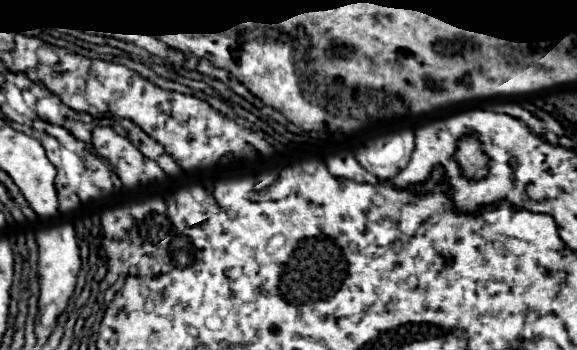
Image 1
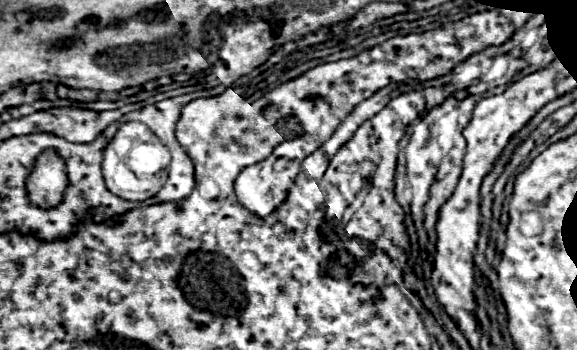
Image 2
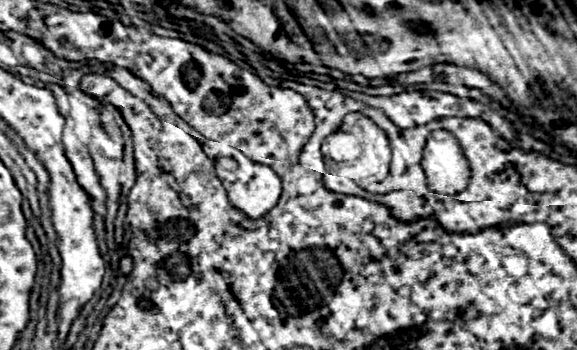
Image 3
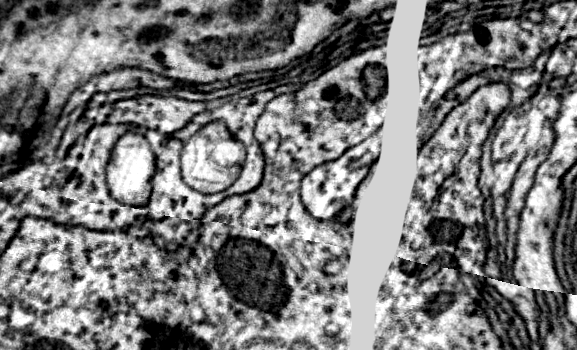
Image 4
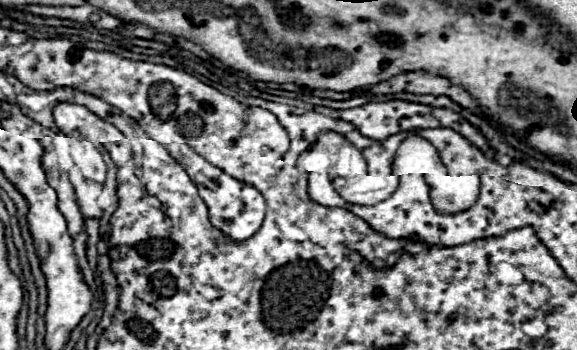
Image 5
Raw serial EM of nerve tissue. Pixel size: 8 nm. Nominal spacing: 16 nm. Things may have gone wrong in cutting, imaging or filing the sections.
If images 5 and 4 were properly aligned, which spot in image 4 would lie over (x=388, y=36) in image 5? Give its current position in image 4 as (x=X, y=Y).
(x=154, y=31)

